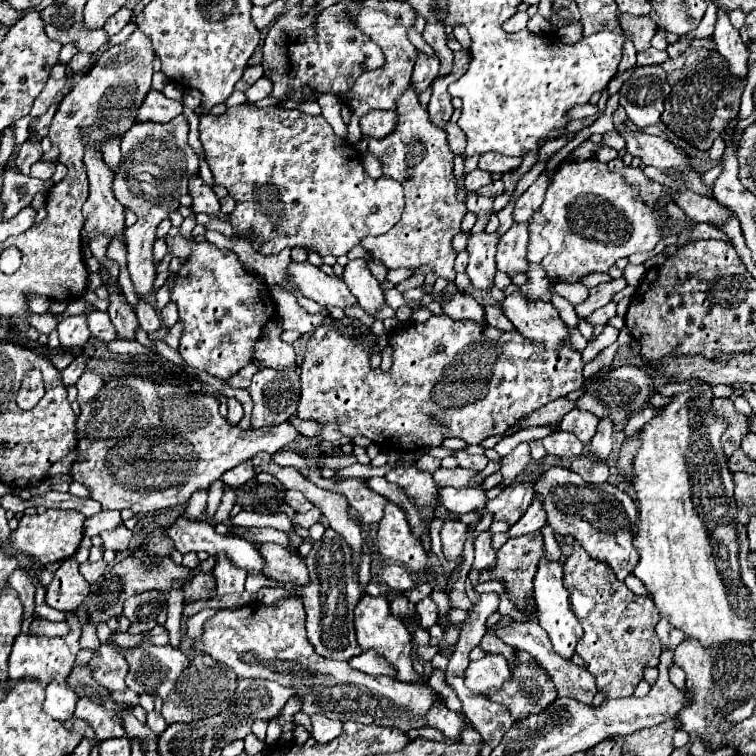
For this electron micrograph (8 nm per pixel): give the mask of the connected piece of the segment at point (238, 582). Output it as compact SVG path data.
M216 556L216 566L214 566L214 576L218 584L218 594L234 594L244 590L244 582L248 577L248 572L242 568L236 568L228 556Z

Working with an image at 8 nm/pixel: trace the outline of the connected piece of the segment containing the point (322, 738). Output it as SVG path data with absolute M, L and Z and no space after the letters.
M314 714L314 716L310 716L310 720L312 720L310 736L314 740L318 740L318 742L330 742L342 732L342 722L330 720L330 718L322 716L322 714Z

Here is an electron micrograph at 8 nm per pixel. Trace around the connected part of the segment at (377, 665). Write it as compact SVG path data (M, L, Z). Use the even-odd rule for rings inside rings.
M368 650L368 652L362 652L360 656L352 658L348 662L352 668L364 672L364 674L370 674L370 676L388 676L388 678L396 678L396 668L392 668L392 664L388 664L382 656L378 656L376 652Z

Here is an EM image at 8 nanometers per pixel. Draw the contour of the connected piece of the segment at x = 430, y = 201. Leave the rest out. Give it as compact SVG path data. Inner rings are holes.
M412 84L406 88L404 96L400 96L400 100L396 102L396 114L398 114L398 124L396 124L396 132L392 132L392 136L388 138L370 138L368 140L368 150L380 160L384 176L390 176L394 180L398 180L404 186L404 198L406 198L406 208L404 214L400 218L400 222L388 230L386 234L380 236L368 236L362 240L362 246L370 252L372 258L378 258L386 268L418 268L418 266L432 266L432 270L440 276L440 278L448 278L448 288L446 294L450 296L452 292L456 292L458 288L454 286L454 258L456 252L452 248L452 238L462 230L462 218L466 216L466 206L462 202L458 202L456 198L456 180L452 176L452 168L454 168L454 154L448 150L448 142L446 142L446 132L444 128L438 128L430 122L428 118L428 108L420 104L416 90L412 88Z

